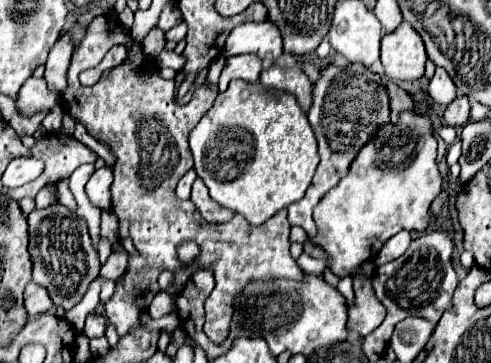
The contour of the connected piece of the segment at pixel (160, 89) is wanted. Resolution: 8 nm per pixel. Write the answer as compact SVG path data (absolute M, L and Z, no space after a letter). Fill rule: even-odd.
M95 17L71 59L67 71L69 87L65 91L65 105L69 105L65 109L77 121L85 123L87 131L115 157L111 211L119 219L119 241L129 253L129 267L123 275L123 283L117 285L113 299L105 305L105 315L109 323L117 327L119 337L123 337L137 325L139 313L149 307L155 293L160 291L157 277L161 271L169 269L191 277L193 269L209 269L215 275L215 287L205 301L205 335L213 343L221 345L229 337L235 299L241 295L245 285L251 281L281 277L291 281L305 279L305 271L289 253L291 225L287 221L287 209L281 209L281 213L275 213L265 221L265 225L257 227L249 225L241 215L235 215L227 223L213 225L201 219L191 201L179 201L175 197L175 185L193 167L189 133L209 111L219 91L217 87L211 91L201 87L193 93L193 99L187 105L179 107L173 101L173 81L161 79L159 73L153 73L151 79L143 79L139 71L131 71L125 63L115 67L107 79L101 79L91 87L81 85L79 73L99 64L106 53L106 44L119 43L131 47L131 35L127 35L127 29L107 17ZM185 241L197 243L201 251L189 265L183 265L177 257L177 247Z

